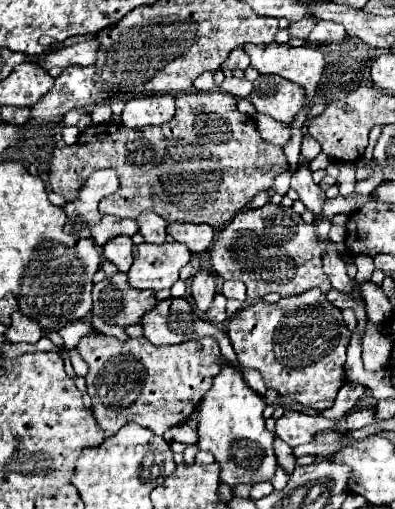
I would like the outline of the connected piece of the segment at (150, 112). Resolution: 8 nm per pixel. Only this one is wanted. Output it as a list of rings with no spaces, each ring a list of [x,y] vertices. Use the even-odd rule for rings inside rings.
[[[148,96],[128,100],[122,112],[122,124],[128,128],[162,126],[174,116],[174,96]]]

